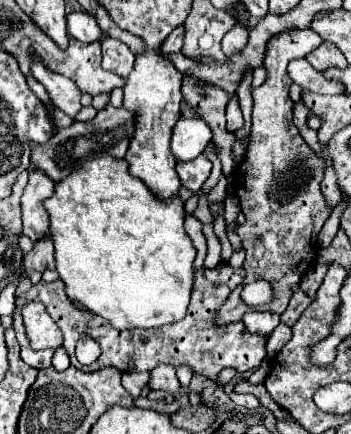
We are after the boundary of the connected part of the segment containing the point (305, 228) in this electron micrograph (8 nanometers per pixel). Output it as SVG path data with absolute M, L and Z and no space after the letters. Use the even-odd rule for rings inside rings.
M302 29L302 31L284 31L282 35L274 35L274 39L270 39L270 43L266 47L266 57L264 57L262 67L266 69L268 75L266 75L266 81L258 89L252 91L254 111L252 111L252 131L248 137L248 155L244 157L244 161L240 163L240 167L236 171L236 195L240 199L240 209L246 217L246 223L242 227L238 227L236 233L242 239L242 247L246 249L246 261L244 261L246 277L244 277L242 285L238 285L232 291L232 295L226 299L226 303L218 309L216 321L220 325L240 321L244 313L260 311L260 309L282 315L288 307L288 297L290 297L290 295L286 295L286 291L290 291L290 287L294 283L300 283L304 273L308 273L316 265L318 233L330 215L330 209L326 207L324 195L320 191L320 183L324 177L324 161L304 143L298 128L292 122L293 101L289 96L292 79L290 79L286 67L292 59L306 57L320 43L322 43L322 39L312 29ZM256 279L266 279L270 283L274 283L274 289L278 289L278 299L274 303L250 307L240 299L242 287Z

